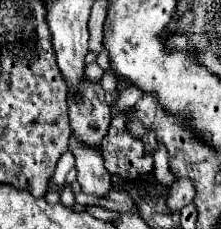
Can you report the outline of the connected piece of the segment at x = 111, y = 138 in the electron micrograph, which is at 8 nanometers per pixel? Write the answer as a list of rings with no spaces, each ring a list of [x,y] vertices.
[[[126,112],[112,116],[100,150],[104,156],[104,166],[110,174],[124,180],[134,180],[140,174],[150,174],[154,170],[154,162],[152,154],[144,152],[142,140],[128,132],[126,122]]]

